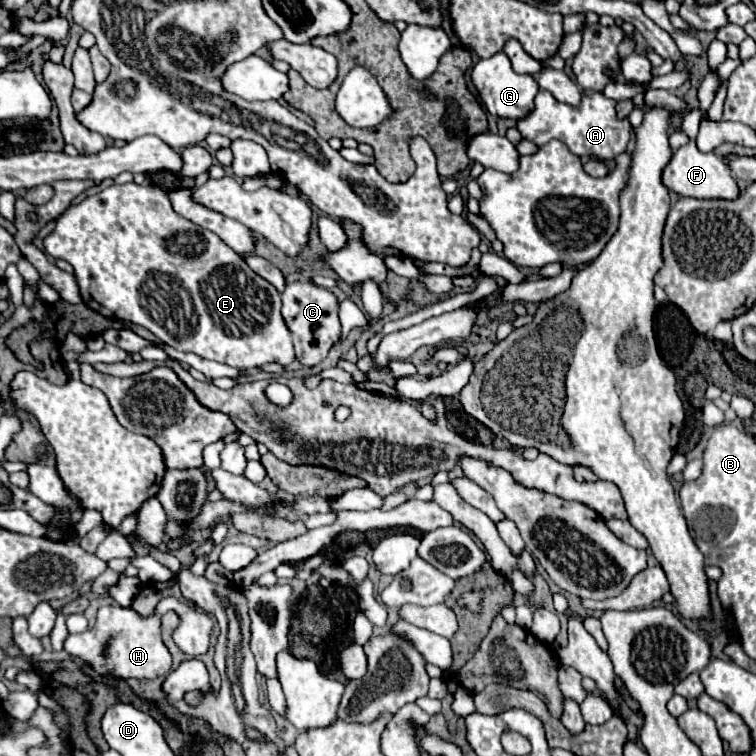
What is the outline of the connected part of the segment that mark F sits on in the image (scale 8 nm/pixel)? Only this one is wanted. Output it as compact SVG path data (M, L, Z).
M689 142L673 154L669 166L665 166L663 170L663 182L669 190L677 192L679 196L691 196L699 200L737 200L741 194L735 178L731 176L729 166L713 152L699 152L695 142Z

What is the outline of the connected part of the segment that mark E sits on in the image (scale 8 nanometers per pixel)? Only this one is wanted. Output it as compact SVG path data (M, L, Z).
M135 182L131 184L113 184L105 190L101 190L99 194L93 194L93 196L87 196L85 200L81 200L79 204L71 204L57 220L55 220L55 230L43 240L43 246L45 246L45 252L53 258L61 258L65 262L69 262L75 270L75 278L77 278L77 284L79 284L79 290L81 290L81 298L83 302L93 308L95 312L103 314L105 318L113 318L113 320L127 320L127 322L133 322L137 326L143 326L147 328L149 332L153 332L159 340L163 340L167 346L173 346L181 352L193 352L201 358L207 358L207 360L215 360L215 362L221 362L221 364L227 364L227 366L233 366L233 368L239 368L239 370L249 370L249 368L259 368L267 362L277 362L277 364L283 364L283 366L289 366L293 360L295 360L295 354L293 354L293 342L291 342L291 332L287 330L285 326L285 320L281 316L281 296L277 294L277 290L273 290L273 286L269 286L269 282L265 282L261 276L253 274L253 270L247 266L247 262L237 254L233 252L217 234L213 234L211 230L205 230L193 222L189 222L187 218L179 216L173 206L171 206L171 200L169 200L169 194L159 188L159 186L139 186Z

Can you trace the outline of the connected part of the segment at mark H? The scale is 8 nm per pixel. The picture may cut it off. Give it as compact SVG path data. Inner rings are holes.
M105 606L97 616L95 628L81 634L67 636L65 652L91 664L99 674L111 672L115 678L155 678L167 674L171 668L171 654L161 640L159 618L161 618L161 610L155 610L153 618L143 620L131 608ZM105 646L109 646L107 658L101 656L101 650Z

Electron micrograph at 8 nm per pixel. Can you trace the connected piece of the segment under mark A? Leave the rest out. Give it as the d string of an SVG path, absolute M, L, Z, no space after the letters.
M539 90L533 114L517 122L517 128L525 140L535 142L537 146L545 146L551 140L561 140L575 156L591 156L603 162L615 160L619 154L625 152L631 132L629 120L627 118L619 120L615 106L617 106L615 100L607 98L603 92L597 90L583 90L581 102L577 106L559 102L547 90Z

